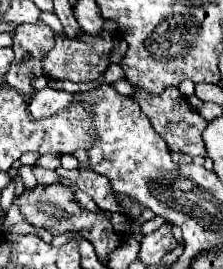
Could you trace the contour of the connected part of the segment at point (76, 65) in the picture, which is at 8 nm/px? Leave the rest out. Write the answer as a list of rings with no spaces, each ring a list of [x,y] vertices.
[[[102,29],[98,35],[88,35],[86,31],[78,31],[76,37],[54,35],[54,47],[42,57],[44,75],[50,79],[68,79],[68,81],[94,81],[108,67],[108,55],[112,51],[112,33]]]

